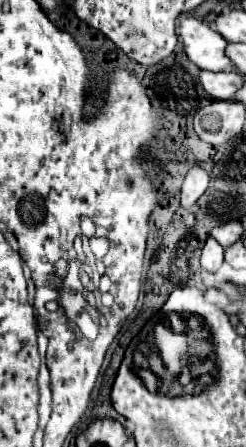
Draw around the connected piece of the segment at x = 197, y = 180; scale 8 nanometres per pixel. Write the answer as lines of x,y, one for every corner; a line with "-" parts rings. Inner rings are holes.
193,166
183,182
181,206
183,206
183,208
193,206
193,204
203,196
203,192
207,190
207,184
209,184
209,174
207,174
207,170
203,170
201,166

